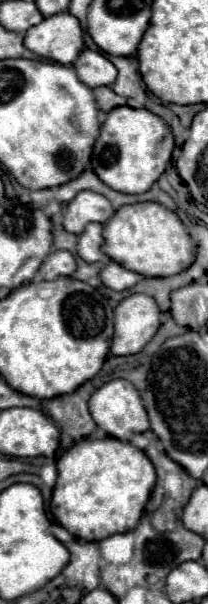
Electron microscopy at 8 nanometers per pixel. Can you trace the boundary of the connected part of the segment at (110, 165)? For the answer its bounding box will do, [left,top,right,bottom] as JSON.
[91,107,172,193]

